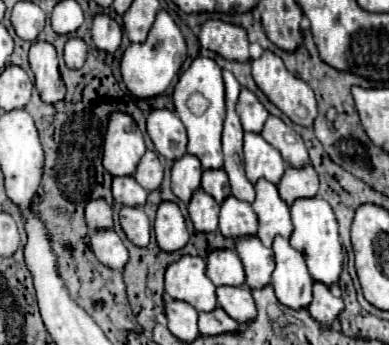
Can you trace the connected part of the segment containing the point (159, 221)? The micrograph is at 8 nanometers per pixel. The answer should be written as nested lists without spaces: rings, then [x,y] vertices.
[[[162,201],[156,211],[154,233],[160,249],[178,251],[188,241],[188,229],[180,207],[172,201]]]

